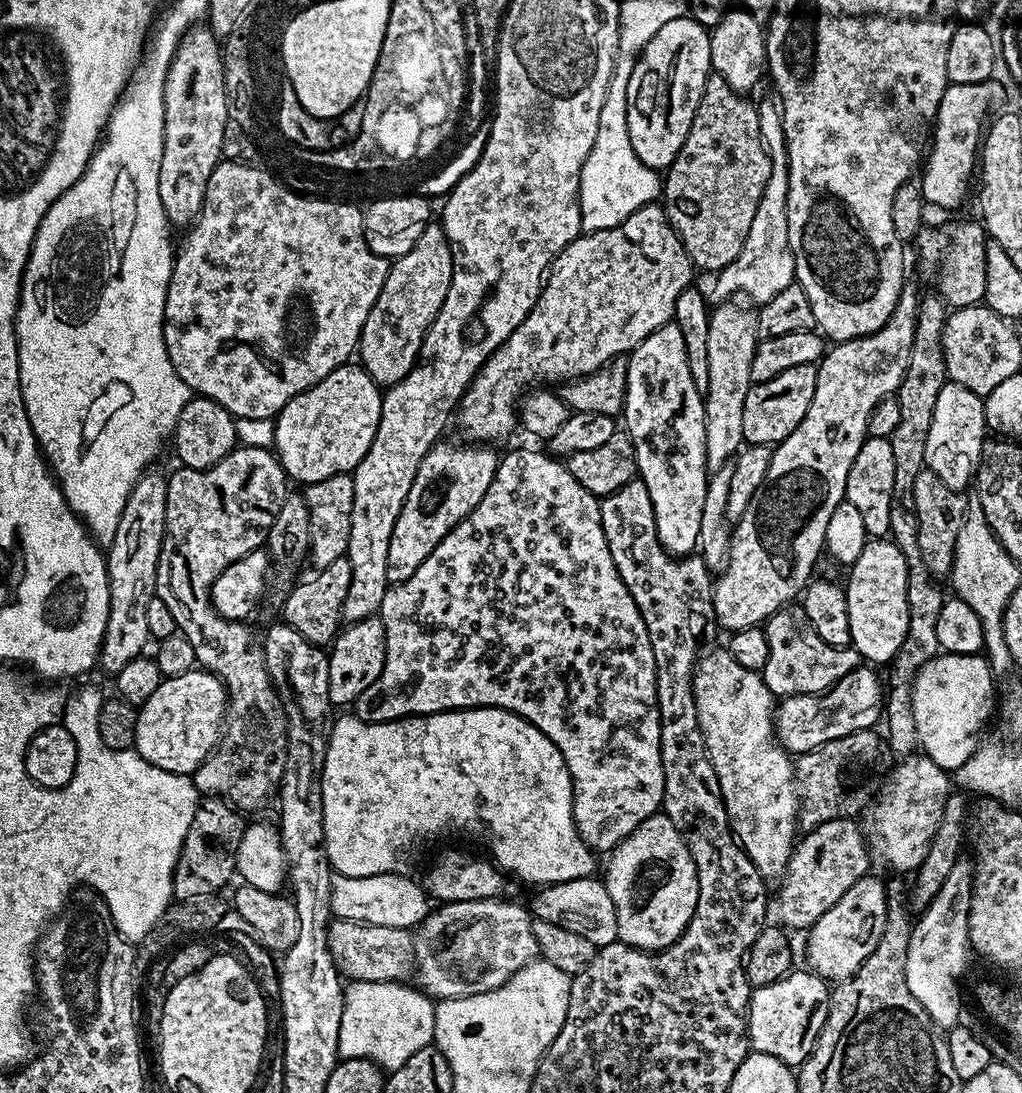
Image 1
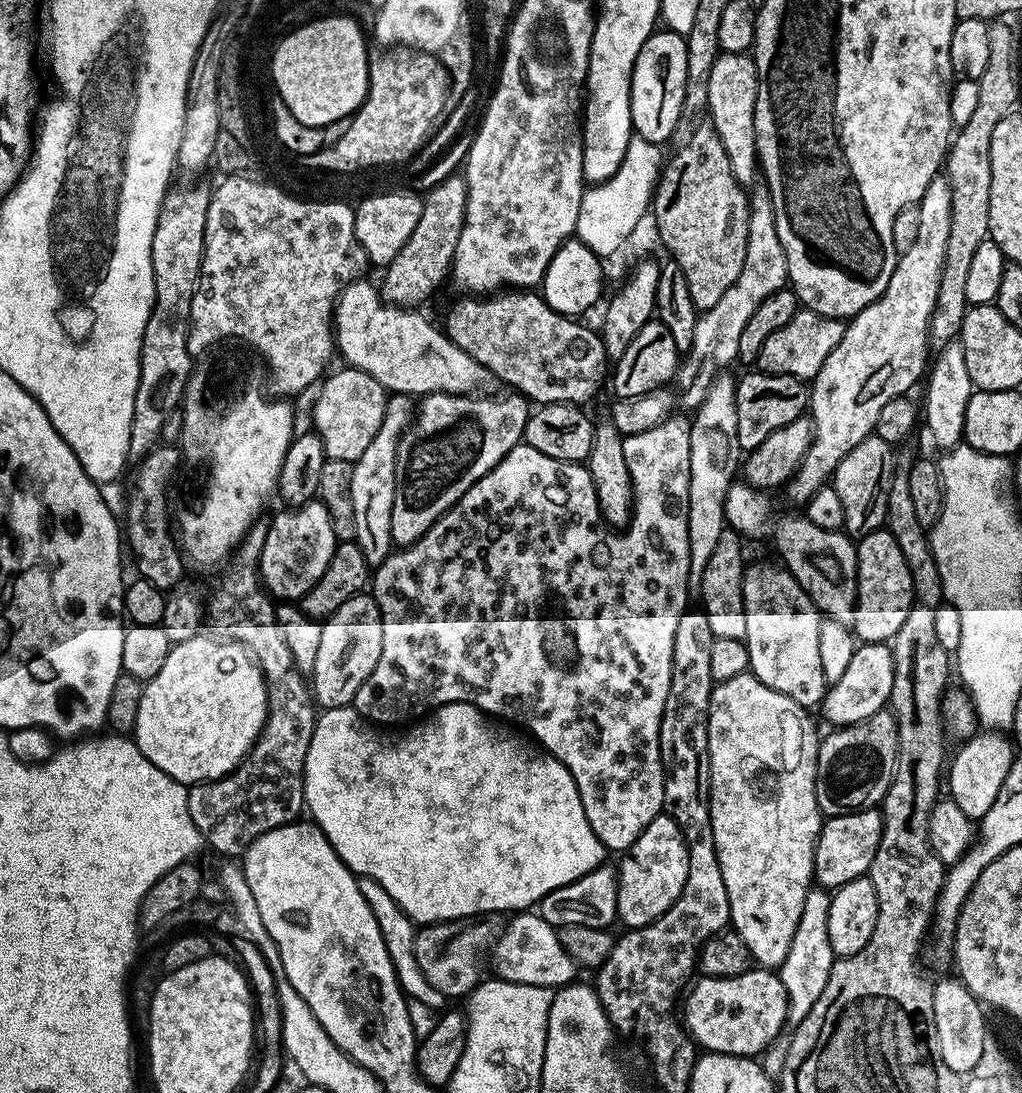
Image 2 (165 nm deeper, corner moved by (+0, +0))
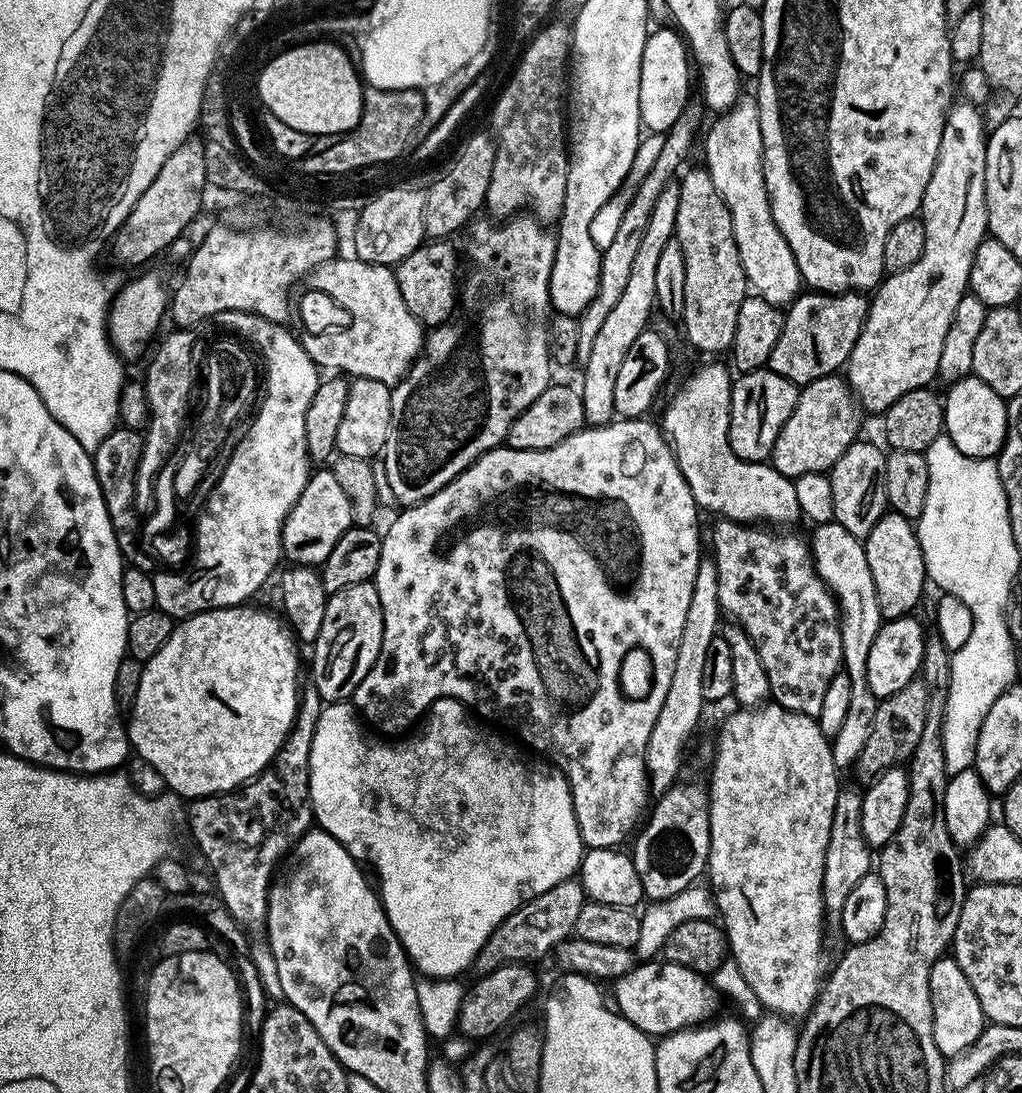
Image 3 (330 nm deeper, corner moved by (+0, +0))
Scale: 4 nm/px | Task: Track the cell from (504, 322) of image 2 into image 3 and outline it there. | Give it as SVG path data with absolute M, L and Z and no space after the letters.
M444 238L429 239L416 248L414 254L402 258L394 268L398 290L402 290L402 302L406 302L406 310L410 310L416 321L428 330L445 324L458 304L456 252L448 243Z

